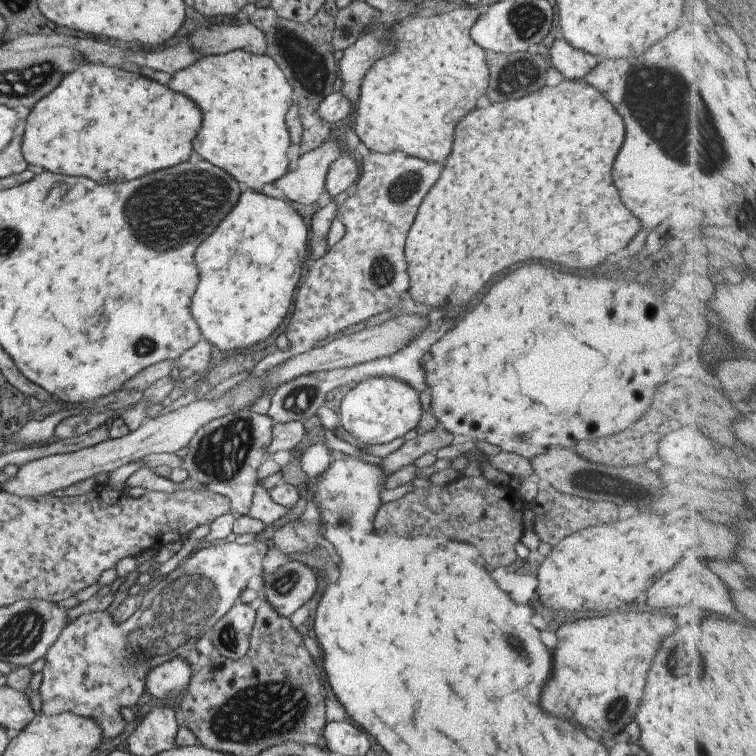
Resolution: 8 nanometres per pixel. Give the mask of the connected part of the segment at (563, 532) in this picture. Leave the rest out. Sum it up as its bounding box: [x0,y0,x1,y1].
[529,484,619,547]

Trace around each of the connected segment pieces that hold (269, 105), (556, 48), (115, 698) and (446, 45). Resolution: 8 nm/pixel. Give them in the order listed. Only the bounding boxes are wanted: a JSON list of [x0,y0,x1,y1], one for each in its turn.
[[167,49,293,192],[548,35,597,80],[38,540,268,737],[354,4,488,164]]

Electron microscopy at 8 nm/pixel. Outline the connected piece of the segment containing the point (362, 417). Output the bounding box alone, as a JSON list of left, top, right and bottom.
[339,377,421,444]

